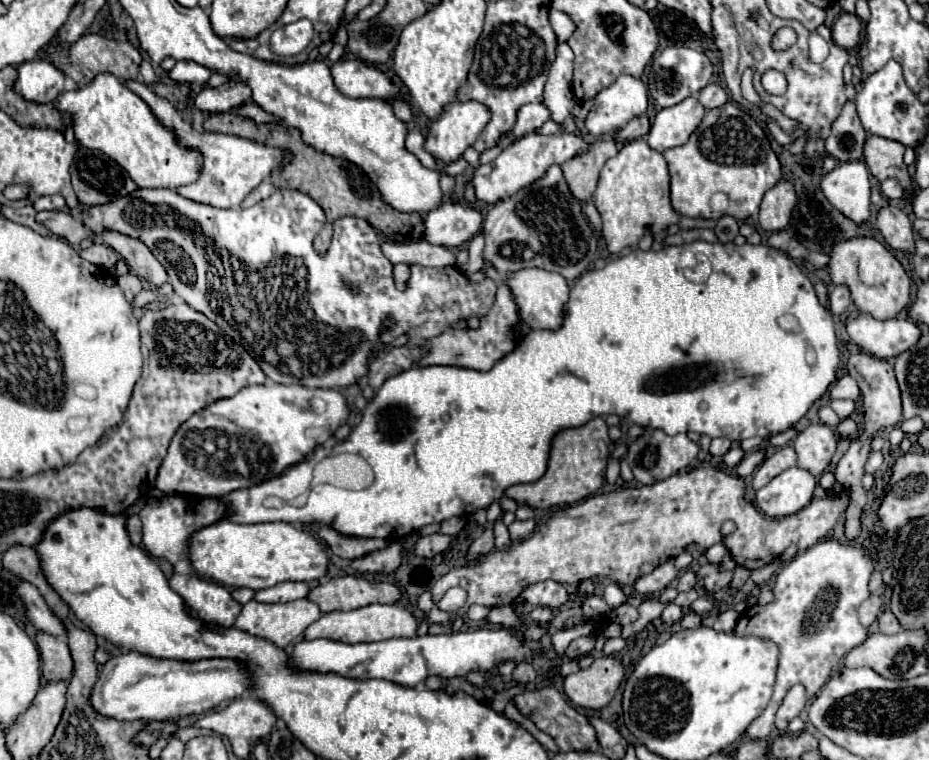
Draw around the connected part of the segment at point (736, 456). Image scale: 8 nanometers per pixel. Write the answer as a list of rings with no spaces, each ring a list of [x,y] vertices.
[[[730,448],[730,450],[724,454],[724,464],[726,464],[728,468],[734,468],[734,466],[740,464],[742,458],[744,458],[744,452],[742,452],[740,448]]]

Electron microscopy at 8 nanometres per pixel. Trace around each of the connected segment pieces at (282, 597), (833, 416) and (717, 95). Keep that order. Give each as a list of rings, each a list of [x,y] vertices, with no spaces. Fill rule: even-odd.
[[[280,582],[276,586],[258,590],[254,594],[254,600],[256,602],[264,602],[264,604],[270,604],[270,602],[290,602],[290,600],[304,598],[310,592],[310,588],[312,588],[312,584],[306,584],[306,582]]]
[[[824,406],[824,408],[820,408],[820,412],[818,412],[818,416],[820,416],[820,420],[824,422],[824,424],[828,424],[828,426],[838,426],[838,422],[840,422],[840,418],[838,418],[838,414],[830,408],[830,406]]]
[[[712,82],[698,92],[698,100],[702,102],[704,108],[720,108],[722,104],[728,102],[728,94],[724,92],[724,88],[720,84]]]

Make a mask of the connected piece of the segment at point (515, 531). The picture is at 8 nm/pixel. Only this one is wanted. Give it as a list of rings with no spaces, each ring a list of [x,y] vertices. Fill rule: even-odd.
[[[516,520],[516,522],[512,522],[512,524],[508,526],[510,536],[516,538],[516,540],[522,540],[522,538],[530,536],[530,534],[534,532],[534,528],[536,528],[536,520],[524,520],[524,522]]]

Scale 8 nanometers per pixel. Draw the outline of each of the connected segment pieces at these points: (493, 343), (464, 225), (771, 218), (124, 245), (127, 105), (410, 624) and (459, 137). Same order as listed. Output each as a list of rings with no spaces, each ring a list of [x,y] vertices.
[[[500,284],[492,308],[488,310],[488,314],[484,314],[480,318],[480,326],[476,330],[472,330],[472,328],[464,328],[464,330],[448,328],[438,336],[428,338],[426,340],[428,352],[416,362],[416,366],[458,366],[458,368],[470,368],[470,370],[486,372],[500,358],[504,358],[506,354],[510,354],[518,346],[518,340],[520,340],[520,334],[516,330],[518,324],[520,324],[520,316],[518,316],[518,306],[512,298],[512,292],[506,284]]]
[[[444,200],[438,210],[432,210],[424,222],[424,240],[428,244],[456,248],[466,244],[482,226],[482,216],[470,206],[458,206]]]
[[[780,180],[772,190],[764,194],[764,200],[760,204],[760,216],[758,216],[760,226],[768,232],[782,230],[788,224],[794,206],[796,206],[794,186],[790,182]]]
[[[106,230],[102,234],[102,240],[110,244],[126,260],[126,264],[136,276],[144,278],[146,282],[154,286],[164,284],[168,280],[164,266],[154,258],[154,254],[148,250],[144,242],[130,238],[126,234],[120,234],[120,232],[112,232],[112,230]]]
[[[110,72],[94,76],[94,80],[82,88],[70,88],[60,92],[54,100],[54,108],[70,116],[74,136],[80,144],[84,144],[90,150],[100,150],[112,160],[116,160],[140,188],[178,188],[198,178],[198,170],[202,168],[202,156],[198,154],[198,150],[182,150],[174,134],[164,126],[160,126],[150,108],[132,90],[128,90],[122,84],[122,80],[118,80]]]
[[[370,604],[364,608],[356,610],[334,610],[328,614],[322,614],[316,622],[312,622],[304,630],[304,640],[316,640],[316,638],[328,638],[336,642],[346,642],[346,644],[360,644],[360,642],[380,642],[380,640],[390,640],[390,638],[410,638],[418,630],[418,622],[414,616],[396,604]]]
[[[476,100],[454,102],[436,122],[432,122],[424,148],[444,164],[456,162],[462,152],[476,142],[488,120],[490,110],[486,104]]]

